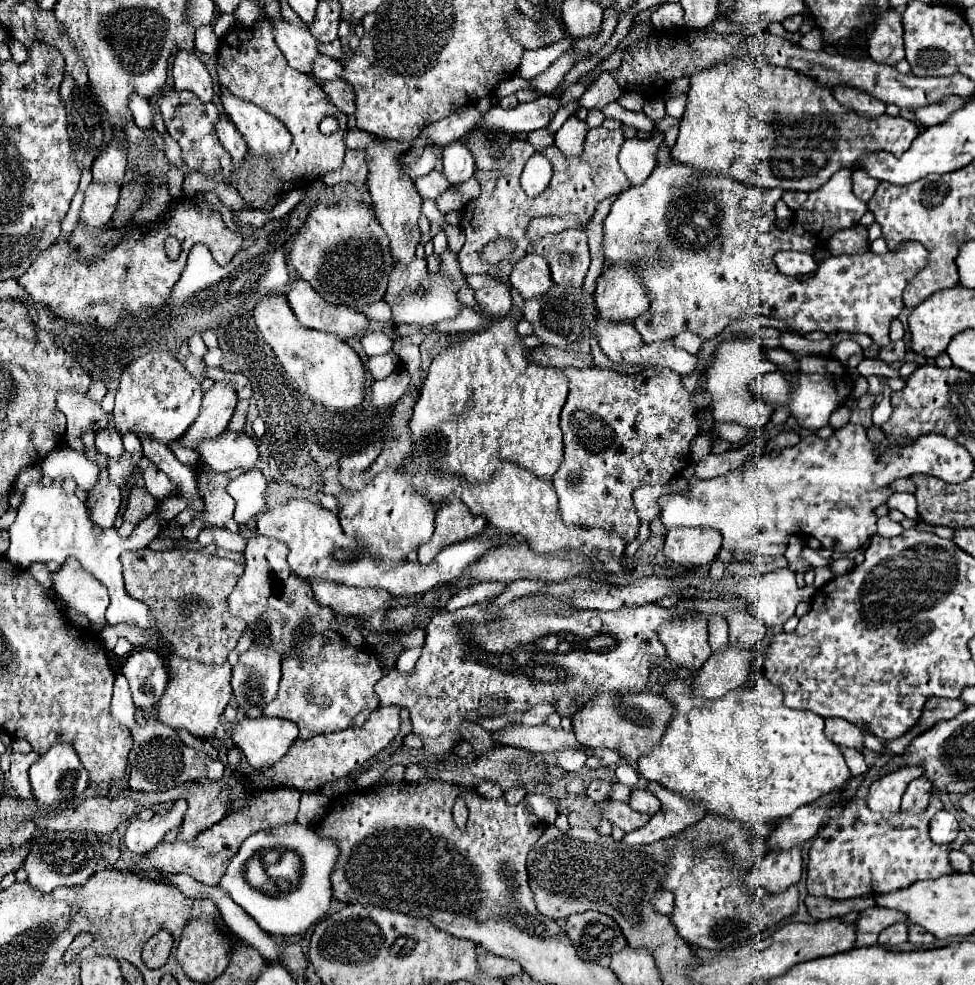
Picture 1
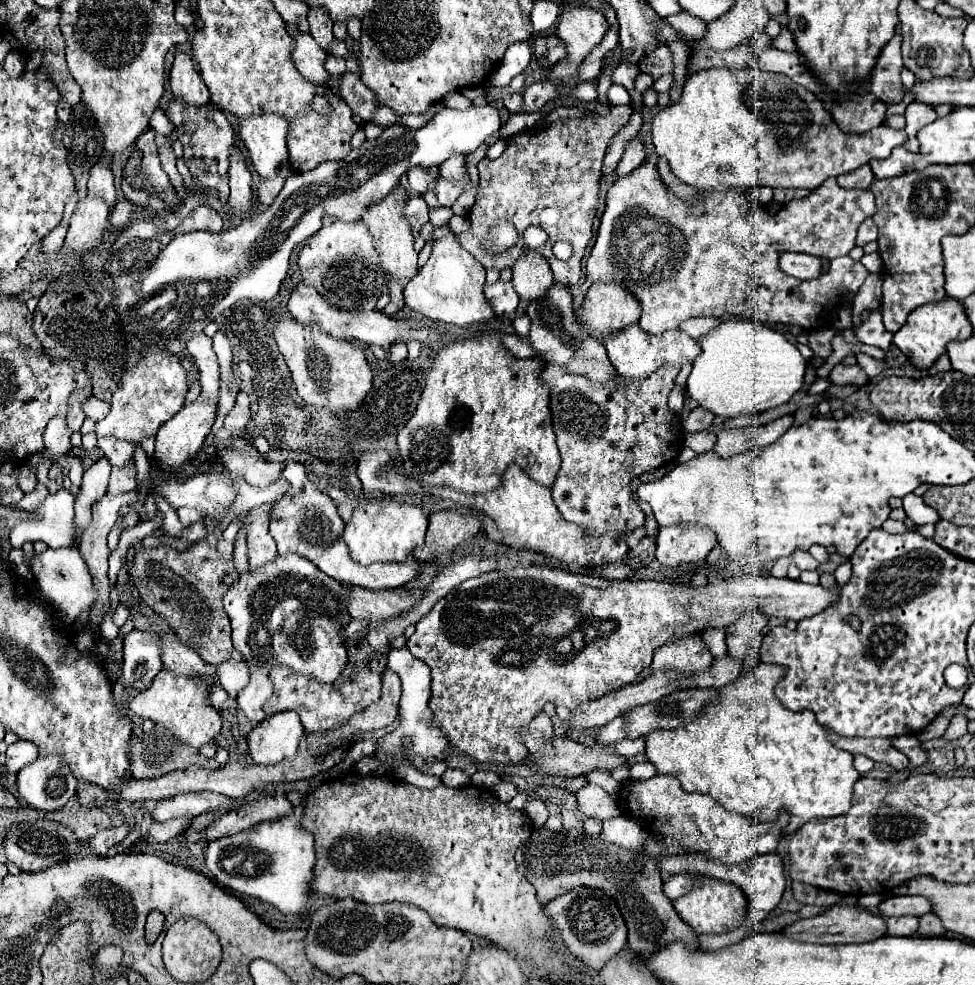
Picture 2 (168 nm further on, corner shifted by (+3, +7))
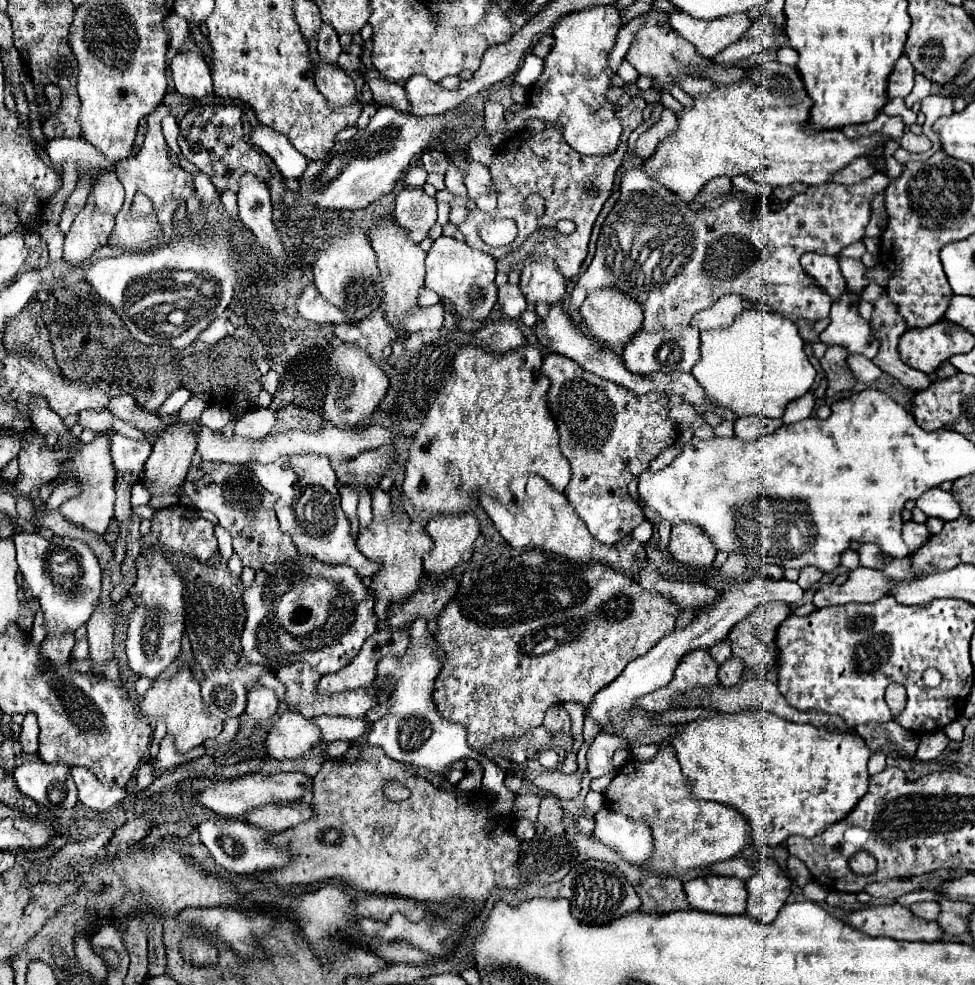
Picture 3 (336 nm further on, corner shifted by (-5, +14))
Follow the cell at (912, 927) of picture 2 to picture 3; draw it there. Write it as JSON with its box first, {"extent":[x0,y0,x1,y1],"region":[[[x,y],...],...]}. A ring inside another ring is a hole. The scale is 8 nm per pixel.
{"extent":[908,902,940,922],"region":[[[916,902],[916,904],[910,904],[908,908],[910,908],[910,912],[914,916],[918,916],[922,920],[928,920],[928,922],[936,920],[938,918],[938,912],[940,912],[938,902]]]}

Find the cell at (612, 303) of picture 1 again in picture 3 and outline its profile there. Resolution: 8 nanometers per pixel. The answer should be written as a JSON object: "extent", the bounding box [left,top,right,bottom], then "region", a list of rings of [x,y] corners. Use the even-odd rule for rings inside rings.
{"extent":[580,288,642,352],"region":[[[600,288],[588,294],[580,306],[580,314],[590,328],[590,334],[606,342],[614,352],[622,352],[624,344],[642,328],[642,306],[618,288]]]}

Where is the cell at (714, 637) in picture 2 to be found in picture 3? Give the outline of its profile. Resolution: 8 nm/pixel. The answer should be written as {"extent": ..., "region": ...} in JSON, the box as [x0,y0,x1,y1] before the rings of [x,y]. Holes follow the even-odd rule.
{"extent":[710,638,732,664],"region":[[[726,638],[726,640],[720,640],[720,642],[716,642],[712,648],[710,648],[710,654],[712,654],[712,658],[718,662],[718,664],[722,664],[724,660],[728,660],[732,654],[730,654],[730,640]]]}

